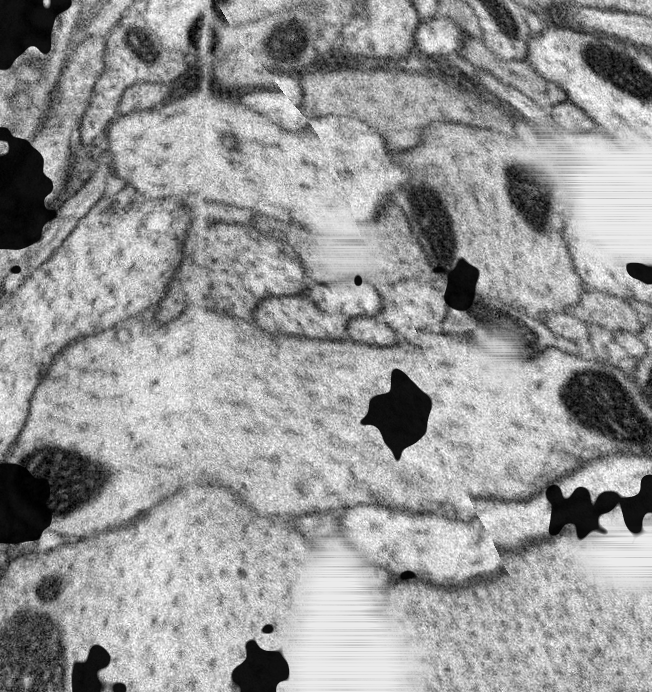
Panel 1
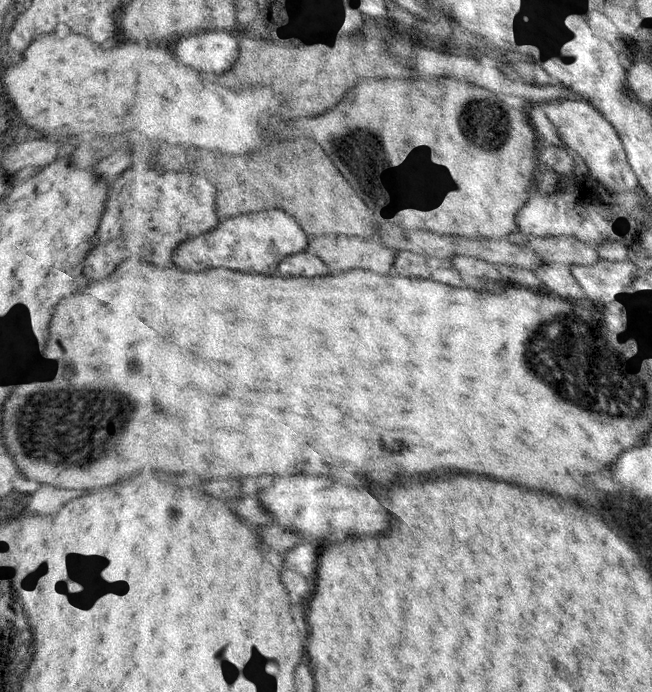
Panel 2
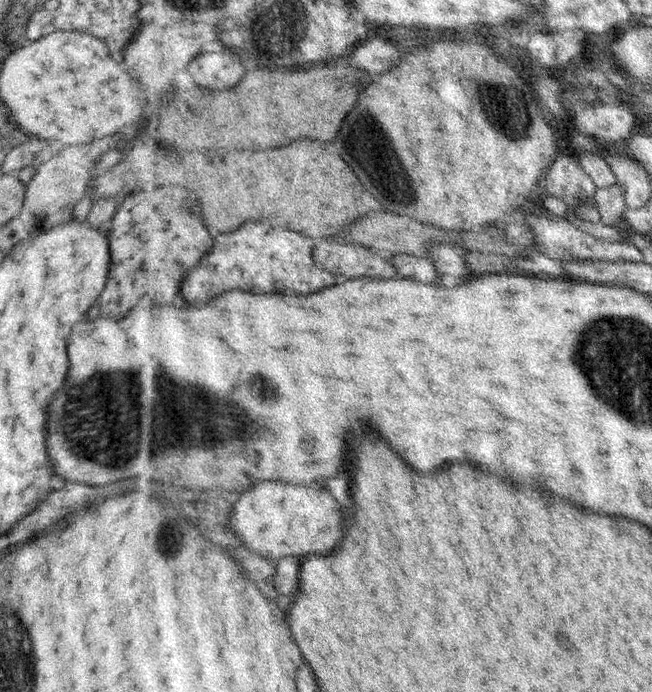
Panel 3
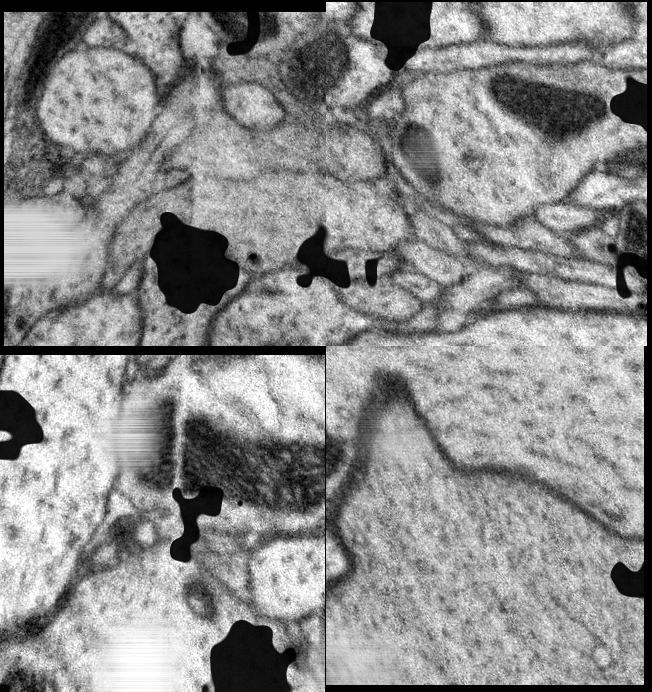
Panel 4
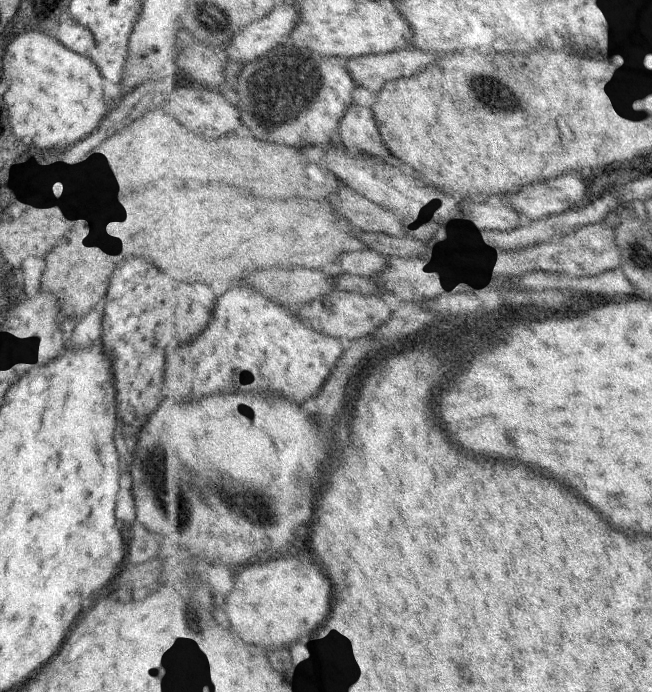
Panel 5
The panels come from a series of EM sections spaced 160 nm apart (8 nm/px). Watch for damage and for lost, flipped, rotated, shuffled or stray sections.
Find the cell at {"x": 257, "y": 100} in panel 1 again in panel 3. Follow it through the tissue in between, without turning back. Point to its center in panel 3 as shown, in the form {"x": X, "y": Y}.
{"x": 222, "y": 71}

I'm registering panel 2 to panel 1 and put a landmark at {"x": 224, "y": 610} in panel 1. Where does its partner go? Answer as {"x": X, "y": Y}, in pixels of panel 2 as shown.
{"x": 183, "y": 557}

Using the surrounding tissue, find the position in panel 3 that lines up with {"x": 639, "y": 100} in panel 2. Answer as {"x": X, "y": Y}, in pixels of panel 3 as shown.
{"x": 651, "y": 97}

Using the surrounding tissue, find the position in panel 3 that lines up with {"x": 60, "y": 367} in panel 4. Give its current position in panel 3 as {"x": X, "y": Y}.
{"x": 26, "y": 349}

